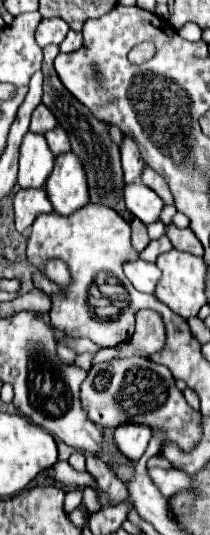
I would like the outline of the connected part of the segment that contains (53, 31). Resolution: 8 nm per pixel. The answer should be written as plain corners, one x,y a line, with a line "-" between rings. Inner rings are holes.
49,18
49,20
41,20
35,32
35,40
41,48
45,48
47,44
61,44
63,38
69,32
69,24
61,18

